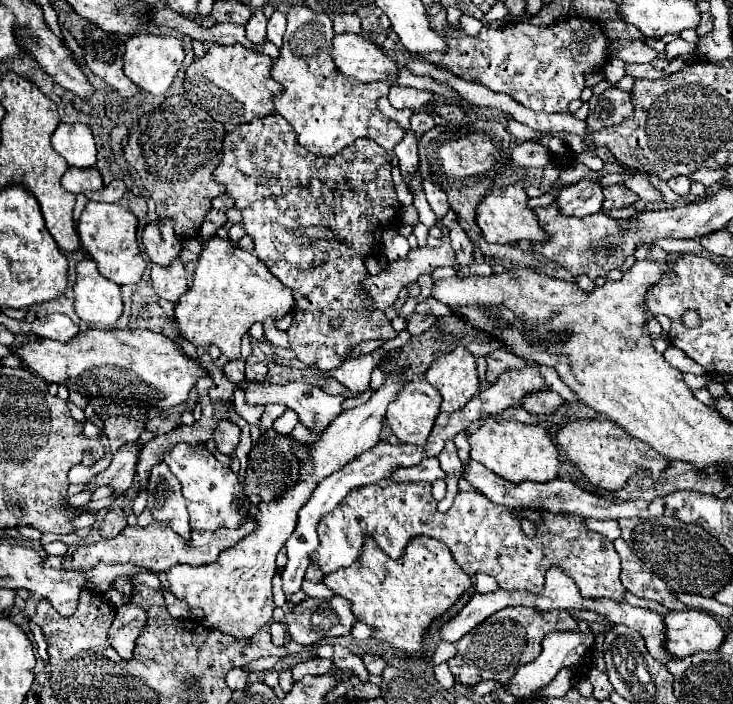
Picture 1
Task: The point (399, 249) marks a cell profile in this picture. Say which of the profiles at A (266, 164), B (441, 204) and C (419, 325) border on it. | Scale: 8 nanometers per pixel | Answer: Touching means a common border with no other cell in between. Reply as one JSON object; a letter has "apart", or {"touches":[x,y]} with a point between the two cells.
{"A":{"touches":[384,229]},"B":"apart","C":"apart"}

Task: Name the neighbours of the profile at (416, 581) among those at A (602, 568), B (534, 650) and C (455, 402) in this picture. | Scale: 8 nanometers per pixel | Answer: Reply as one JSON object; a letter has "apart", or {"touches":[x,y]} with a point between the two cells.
{"A":{"touches":[403,553]},"B":"apart","C":"apart"}

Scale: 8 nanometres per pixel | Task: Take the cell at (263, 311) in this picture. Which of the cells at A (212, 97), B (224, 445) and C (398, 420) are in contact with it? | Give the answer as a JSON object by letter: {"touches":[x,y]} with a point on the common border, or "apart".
{"A":"apart","B":"apart","C":"apart"}

